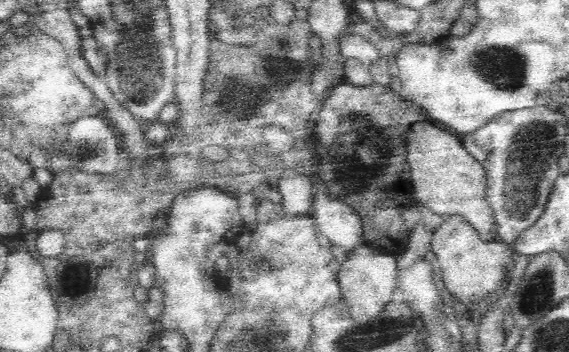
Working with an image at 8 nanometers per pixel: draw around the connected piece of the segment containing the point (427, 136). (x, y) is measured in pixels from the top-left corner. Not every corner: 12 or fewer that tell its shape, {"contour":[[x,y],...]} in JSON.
{"contour":[[429,123],[407,135],[413,199],[497,241],[487,173]]}

